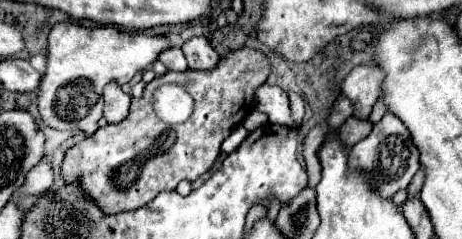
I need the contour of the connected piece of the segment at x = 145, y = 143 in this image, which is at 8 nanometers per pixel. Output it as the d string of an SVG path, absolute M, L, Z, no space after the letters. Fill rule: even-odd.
M240 47L240 49L230 51L224 57L220 57L218 65L210 71L190 71L190 69L184 73L168 71L162 77L156 77L152 83L148 83L144 87L144 95L140 99L132 97L130 113L124 121L120 121L116 125L100 127L94 135L86 137L84 141L76 143L74 147L70 147L66 151L62 165L60 165L62 179L68 185L76 183L82 189L82 193L86 193L106 215L118 215L118 213L140 209L140 207L148 205L160 191L174 191L180 181L196 181L216 161L222 141L254 109L254 91L262 83L266 83L268 75L270 75L270 59L262 51L256 51L250 47ZM166 83L178 83L192 95L194 113L190 115L190 119L186 123L166 125L158 119L158 115L154 111L154 89L158 89Z

